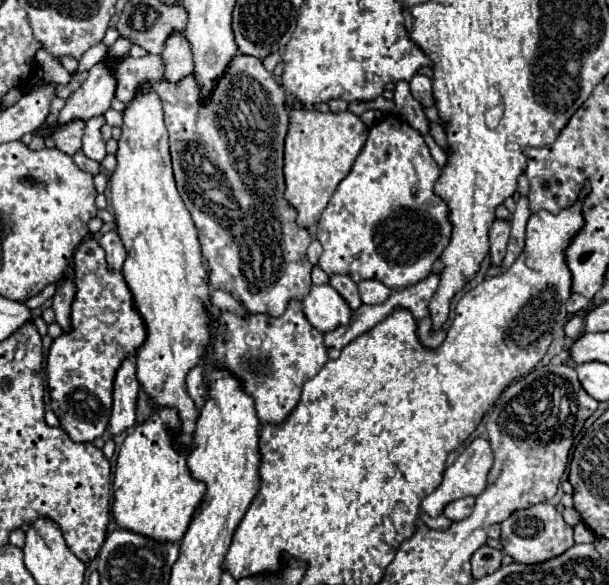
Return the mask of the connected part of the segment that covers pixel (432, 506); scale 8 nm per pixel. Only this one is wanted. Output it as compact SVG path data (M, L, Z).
M482 437L474 439L474 441L458 455L458 459L454 461L454 465L446 469L440 487L438 487L436 491L432 491L428 497L424 497L424 501L422 501L422 511L428 513L430 517L438 517L450 501L456 501L456 499L460 499L460 497L468 497L468 495L478 497L478 495L486 489L486 477L488 477L488 471L490 471L490 467L492 467L492 461L494 461L494 453L492 453L490 443L488 443L486 439L482 439Z

